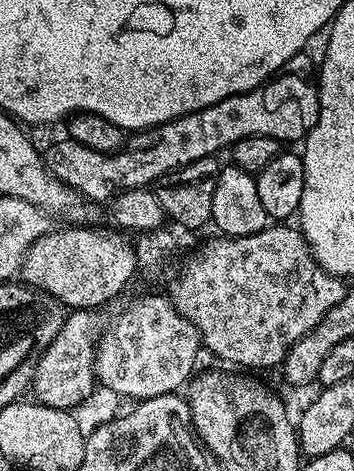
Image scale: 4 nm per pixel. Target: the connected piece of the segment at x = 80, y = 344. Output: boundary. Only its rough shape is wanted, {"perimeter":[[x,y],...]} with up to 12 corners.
{"perimeter":[[76,309],[42,353],[35,402],[71,412],[97,390],[101,312]]}

